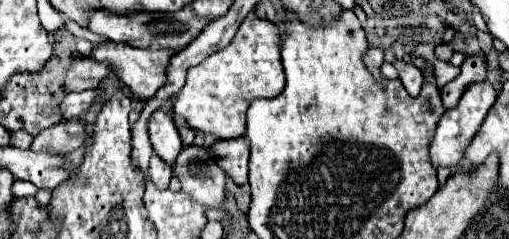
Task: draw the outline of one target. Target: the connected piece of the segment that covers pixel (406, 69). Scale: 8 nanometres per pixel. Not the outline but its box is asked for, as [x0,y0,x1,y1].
[394,61,424,97]

